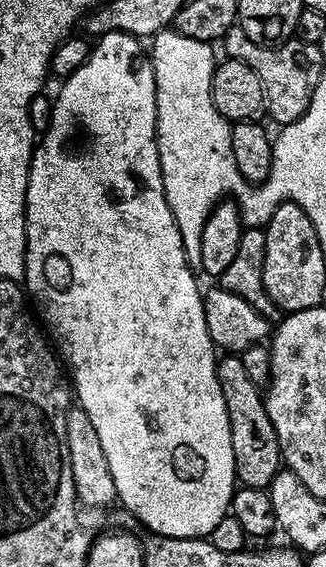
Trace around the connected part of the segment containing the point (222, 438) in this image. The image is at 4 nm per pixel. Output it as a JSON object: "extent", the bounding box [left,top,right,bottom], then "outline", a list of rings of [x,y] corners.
{"extent":[23,33,238,539],"outline":[[[104,33],[91,46],[91,53],[85,62],[69,77],[63,78],[61,85],[64,86],[54,96],[48,127],[39,134],[32,151],[32,162],[28,165],[28,190],[24,204],[28,242],[23,284],[38,313],[40,308],[42,321],[44,316],[47,336],[54,342],[63,364],[70,370],[70,381],[79,408],[90,415],[90,423],[94,423],[94,431],[98,431],[102,451],[106,451],[106,463],[110,463],[110,475],[114,475],[119,504],[124,504],[152,533],[160,533],[164,537],[204,539],[230,513],[232,495],[238,485],[234,447],[230,443],[226,399],[216,374],[218,349],[212,344],[207,330],[202,289],[196,286],[196,277],[192,274],[195,272],[184,254],[178,223],[174,223],[174,215],[166,203],[156,146],[156,80],[151,56],[145,46],[143,49],[140,45],[143,45],[141,38],[131,37],[128,33]]]}

